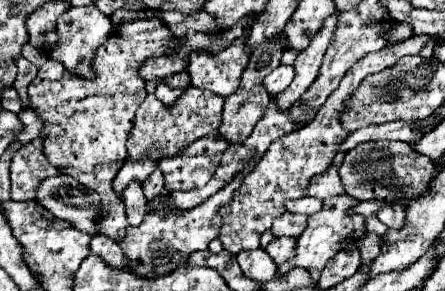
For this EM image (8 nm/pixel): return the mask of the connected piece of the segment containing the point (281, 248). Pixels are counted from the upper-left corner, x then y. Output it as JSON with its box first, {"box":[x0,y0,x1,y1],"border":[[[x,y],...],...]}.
{"box":[266,236,296,266],"border":[[[290,236],[274,238],[268,244],[266,252],[272,256],[276,266],[282,266],[284,262],[288,262],[288,260],[292,260],[296,256],[296,238],[290,238]]]}

